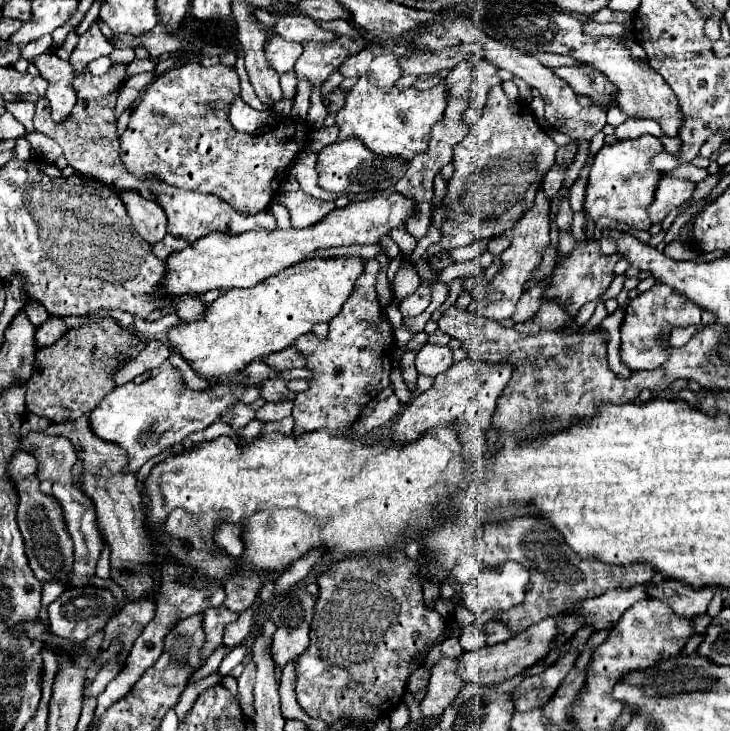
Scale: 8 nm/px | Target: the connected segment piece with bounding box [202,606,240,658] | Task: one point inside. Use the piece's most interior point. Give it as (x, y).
(215, 619)

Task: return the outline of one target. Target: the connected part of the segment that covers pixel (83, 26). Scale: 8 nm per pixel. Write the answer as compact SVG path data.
M94 1L88 12L86 13L83 21L81 22L80 26L77 28L77 34L83 34L86 32L90 26L92 25L92 22L96 20L99 17L100 8L102 4L99 1Z

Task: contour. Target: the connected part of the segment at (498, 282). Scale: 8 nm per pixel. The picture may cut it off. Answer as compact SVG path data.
M540 188L536 198L534 198L534 206L528 208L520 218L518 222L514 224L512 228L512 244L508 250L502 252L502 270L494 276L494 280L490 282L492 288L500 290L504 294L504 298L500 302L494 302L490 304L490 308L484 308L482 310L482 316L484 318L490 318L490 320L506 320L506 318L512 318L514 310L516 310L516 304L522 296L522 284L526 282L526 278L530 276L530 272L542 262L542 256L550 244L550 220L548 220L548 214L550 214L550 200L546 198L546 192Z

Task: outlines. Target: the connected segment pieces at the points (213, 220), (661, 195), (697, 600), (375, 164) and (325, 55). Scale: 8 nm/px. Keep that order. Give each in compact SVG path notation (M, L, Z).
M144 178L144 184L152 190L156 200L164 208L164 212L168 216L168 232L172 236L176 236L176 234L182 236L188 242L196 242L198 238L208 236L216 230L240 234L240 232L248 232L248 230L256 230L256 228L268 228L268 230L276 228L276 220L274 220L270 210L264 210L260 214L240 214L238 210L232 210L224 200L220 200L212 194L182 190L182 188L176 188L172 184L162 184L158 178Z
M664 174L658 182L658 188L656 188L656 196L654 196L654 202L650 206L650 220L652 222L662 222L670 210L678 208L680 204L684 204L692 192L694 192L696 184L690 182L690 180L684 180L684 178L674 178L674 176L668 176Z
M664 580L656 586L648 586L646 592L650 598L664 600L678 616L684 616L684 618L694 618L698 614L704 614L714 596L712 588L694 592L692 588L688 588L676 580Z
M350 138L326 146L318 154L316 170L318 170L318 184L324 190L360 196L360 194L376 194L380 190L394 186L396 180L400 180L406 174L408 162L404 162L402 158L378 158L378 154L372 154L372 150L364 146L364 142L360 142L358 138Z
M330 20L330 22L316 22L322 30L332 30L334 40L332 42L304 42L304 52L298 58L294 70L298 78L308 78L312 86L322 84L338 66L344 62L344 58L360 52L366 48L366 34L356 32L348 20Z

